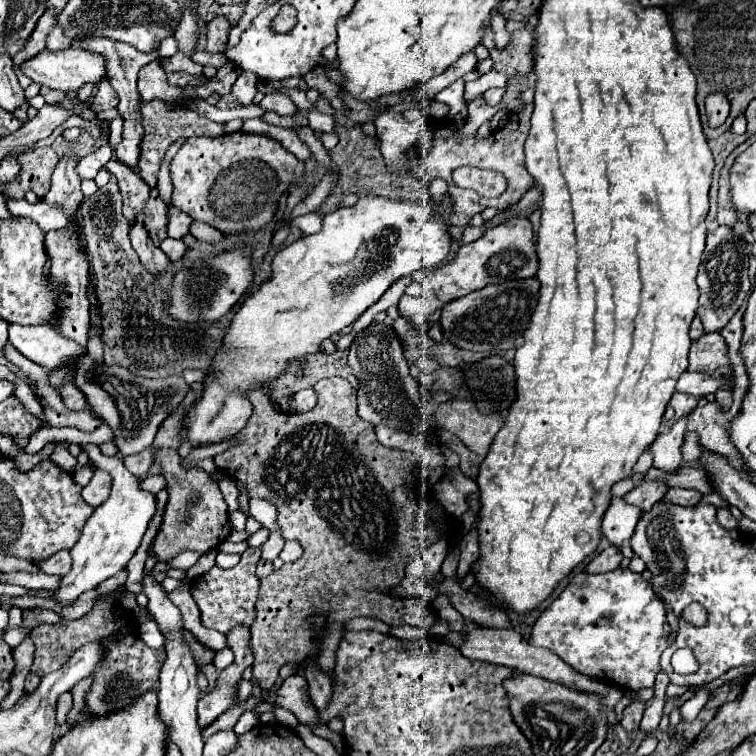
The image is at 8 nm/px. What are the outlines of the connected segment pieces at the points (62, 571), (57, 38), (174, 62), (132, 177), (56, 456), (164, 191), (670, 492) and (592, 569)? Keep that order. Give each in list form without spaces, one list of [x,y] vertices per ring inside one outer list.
[[[63,549],[57,555],[45,559],[45,563],[37,563],[43,573],[49,575],[67,575],[71,571],[71,551]]]
[[[57,25],[51,31],[51,35],[47,37],[47,49],[51,49],[51,51],[59,51],[59,49],[65,49],[69,45],[71,45],[71,39],[65,37],[65,33],[61,31],[61,25]]]
[[[178,51],[175,55],[165,60],[157,59],[160,63],[163,63],[165,71],[187,71],[191,75],[203,75],[203,65],[197,65],[189,55],[185,55]]]
[[[111,159],[105,165],[105,169],[117,177],[123,195],[123,215],[129,223],[135,223],[149,199],[149,185],[139,177],[139,173],[133,167],[127,167],[117,159]]]
[[[57,443],[55,453],[51,455],[51,461],[53,461],[53,463],[57,463],[61,469],[67,469],[69,473],[75,473],[75,467],[77,467],[77,457],[69,455],[69,453],[67,453],[67,449],[63,449],[63,445],[61,445],[61,443]]]
[[[161,167],[161,173],[159,173],[159,193],[161,193],[161,199],[169,205],[171,199],[173,199],[173,183],[171,183],[171,173],[169,173],[169,167]]]
[[[671,487],[667,489],[667,493],[663,495],[663,503],[675,503],[675,505],[697,505],[701,499],[701,495],[693,489],[679,489],[679,487]]]
[[[607,547],[605,551],[601,551],[599,555],[595,555],[587,563],[585,571],[587,573],[609,573],[609,571],[613,571],[613,569],[619,567],[621,559],[623,559],[623,555],[621,555],[621,551],[617,547]]]

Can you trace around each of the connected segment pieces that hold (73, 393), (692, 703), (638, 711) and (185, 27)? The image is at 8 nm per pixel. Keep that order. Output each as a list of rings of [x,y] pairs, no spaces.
[[[69,383],[69,387],[65,387],[65,391],[61,391],[61,397],[63,397],[63,403],[71,411],[83,411],[83,409],[87,409],[85,393],[77,385],[73,385],[73,383]]]
[[[697,691],[689,701],[685,701],[681,705],[681,719],[683,721],[695,721],[701,707],[707,703],[707,697],[709,697],[709,691]]]
[[[631,703],[625,707],[623,711],[623,719],[621,719],[621,725],[623,729],[627,731],[637,731],[639,723],[641,723],[641,717],[643,717],[643,709],[645,709],[645,703]]]
[[[189,11],[185,13],[185,17],[179,23],[175,39],[179,43],[179,49],[191,55],[191,51],[195,49],[195,39],[197,39],[197,23],[195,23],[195,17]]]

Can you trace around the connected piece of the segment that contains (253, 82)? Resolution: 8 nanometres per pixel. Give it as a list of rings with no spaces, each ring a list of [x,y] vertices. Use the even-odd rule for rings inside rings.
[[[243,71],[237,81],[231,87],[231,95],[241,103],[241,105],[253,105],[253,97],[257,93],[257,75]]]

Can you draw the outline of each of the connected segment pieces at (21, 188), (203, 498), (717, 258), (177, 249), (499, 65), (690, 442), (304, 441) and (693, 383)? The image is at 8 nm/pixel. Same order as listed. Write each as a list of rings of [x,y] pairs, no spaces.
[[[39,147],[19,155],[17,159],[21,171],[17,179],[3,183],[5,199],[23,199],[29,191],[33,191],[37,197],[43,197],[49,191],[51,175],[59,163],[57,153],[51,147]]]
[[[193,389],[187,391],[183,397],[179,409],[171,413],[161,425],[153,441],[153,463],[161,467],[161,475],[167,479],[167,489],[169,489],[169,501],[163,513],[163,521],[159,527],[159,533],[153,541],[155,553],[159,561],[167,561],[169,557],[181,553],[181,551],[197,551],[197,553],[207,553],[211,549],[217,549],[227,537],[231,535],[233,527],[229,521],[229,511],[227,503],[213,481],[211,473],[203,471],[201,467],[191,467],[183,469],[181,467],[181,457],[177,447],[183,441],[183,423],[185,423],[185,411],[189,409],[189,403],[195,401]]]
[[[717,227],[715,231],[707,233],[707,245],[697,273],[697,285],[699,285],[697,317],[703,321],[705,333],[723,329],[727,321],[735,315],[735,311],[741,307],[743,299],[751,289],[747,277],[749,253],[745,247],[747,243],[743,239],[737,239],[729,227]]]
[[[167,237],[163,243],[161,243],[161,249],[169,255],[169,259],[171,261],[179,261],[185,253],[187,253],[187,245],[179,239],[171,239],[171,237]]]
[[[527,29],[513,31],[511,43],[505,49],[489,49],[489,57],[493,59],[493,71],[503,73],[507,77],[525,77],[533,69],[533,61],[529,55],[531,35]]]
[[[687,433],[685,435],[685,441],[683,441],[683,465],[697,461],[697,455],[701,455],[699,447],[701,445],[699,445],[697,435],[695,433]]]
[[[329,377],[329,379],[321,379],[317,385],[315,385],[315,391],[317,391],[317,405],[309,411],[309,413],[283,413],[283,411],[277,411],[273,407],[273,403],[269,401],[269,397],[265,393],[261,393],[261,389],[253,389],[247,393],[247,399],[253,407],[253,413],[247,421],[247,425],[235,433],[233,437],[227,437],[225,441],[231,443],[229,449],[225,449],[223,453],[219,453],[215,457],[215,463],[221,471],[229,473],[233,479],[237,481],[243,481],[243,487],[245,487],[245,493],[247,497],[259,497],[259,499],[265,499],[265,501],[271,501],[275,503],[277,507],[277,525],[279,525],[279,533],[283,539],[297,539],[301,543],[301,547],[305,549],[303,551],[303,557],[297,559],[295,563],[285,563],[279,571],[273,571],[269,577],[261,579],[261,585],[259,585],[259,597],[257,597],[257,603],[255,603],[255,621],[251,625],[251,647],[253,647],[253,653],[255,653],[255,663],[253,663],[253,675],[257,679],[257,683],[261,685],[263,691],[269,691],[277,677],[279,677],[279,671],[285,663],[303,663],[305,659],[311,659],[315,647],[317,647],[317,665],[321,671],[325,671],[329,677],[333,677],[333,669],[335,669],[335,653],[337,653],[337,647],[339,647],[339,641],[345,633],[345,625],[355,619],[355,617],[377,617],[381,621],[385,621],[389,627],[401,627],[401,625],[413,625],[413,627],[419,627],[423,631],[429,631],[435,623],[437,623],[437,613],[433,609],[431,603],[423,601],[423,599],[401,599],[401,597],[393,597],[391,591],[393,587],[397,587],[403,577],[405,577],[405,567],[407,563],[417,555],[421,553],[425,547],[433,545],[435,541],[439,541],[441,537],[445,537],[443,531],[439,531],[439,521],[445,519],[445,513],[437,511],[437,509],[425,509],[419,501],[417,501],[417,495],[413,491],[413,479],[415,479],[415,473],[417,473],[417,457],[415,453],[411,451],[401,451],[401,449],[393,449],[393,447],[385,447],[377,441],[375,437],[375,431],[373,431],[373,425],[371,423],[365,423],[355,411],[355,405],[357,405],[357,389],[353,389],[349,385],[347,379],[341,379],[341,377]]]
[[[685,371],[685,373],[681,373],[681,377],[679,377],[679,381],[677,381],[677,391],[681,391],[681,393],[691,393],[691,395],[699,397],[699,395],[715,393],[719,385],[721,385],[719,379],[715,379],[715,377],[711,377],[711,375]]]

